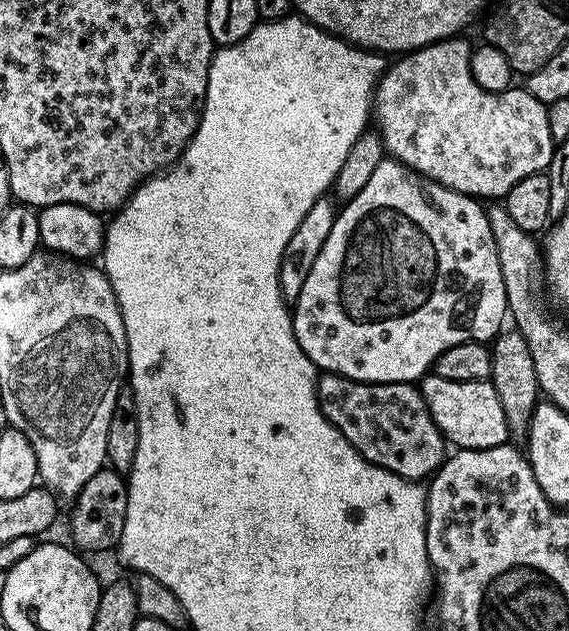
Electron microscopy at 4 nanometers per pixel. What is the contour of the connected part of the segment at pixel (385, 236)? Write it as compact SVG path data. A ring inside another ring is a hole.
M384 160L376 172L372 172L368 184L360 188L360 192L351 202L345 203L338 211L338 219L332 224L332 232L328 232L328 240L324 240L324 248L320 248L320 256L316 256L316 264L312 264L312 272L308 272L308 280L304 280L304 288L300 288L298 301L293 303L294 335L300 348L312 360L319 371L327 374L339 374L361 382L412 382L431 373L434 361L440 359L452 348L465 342L489 343L498 337L507 321L506 293L504 292L504 276L500 272L500 260L496 252L496 240L492 236L492 228L488 224L488 216L483 203L468 194L444 188L430 178L420 177L414 170L409 170L403 162Z

